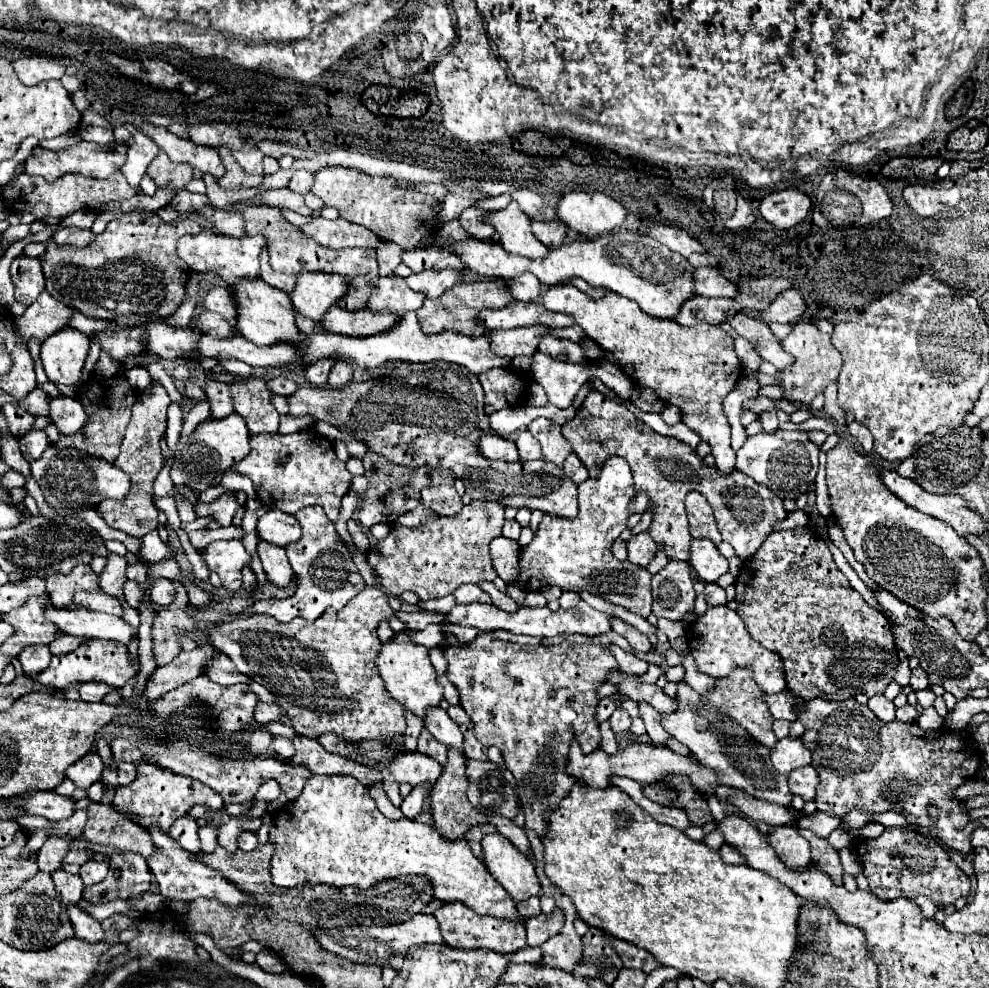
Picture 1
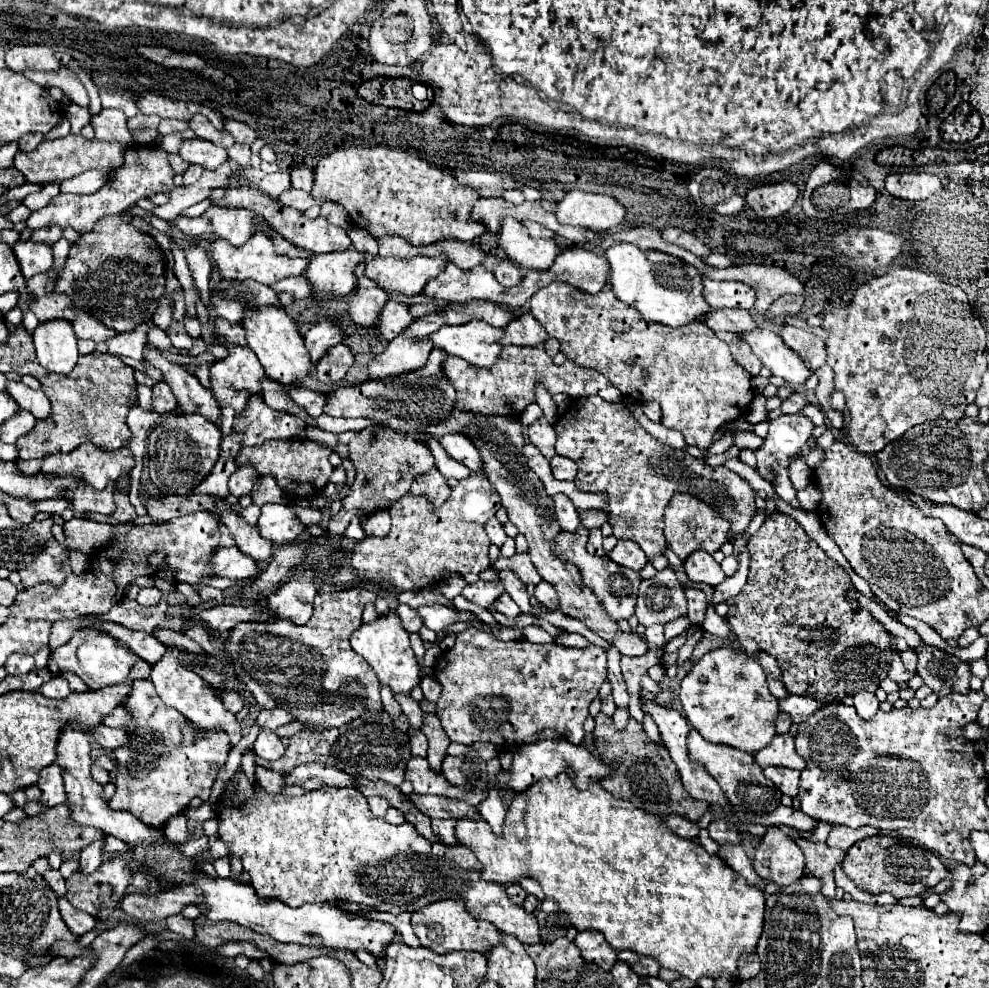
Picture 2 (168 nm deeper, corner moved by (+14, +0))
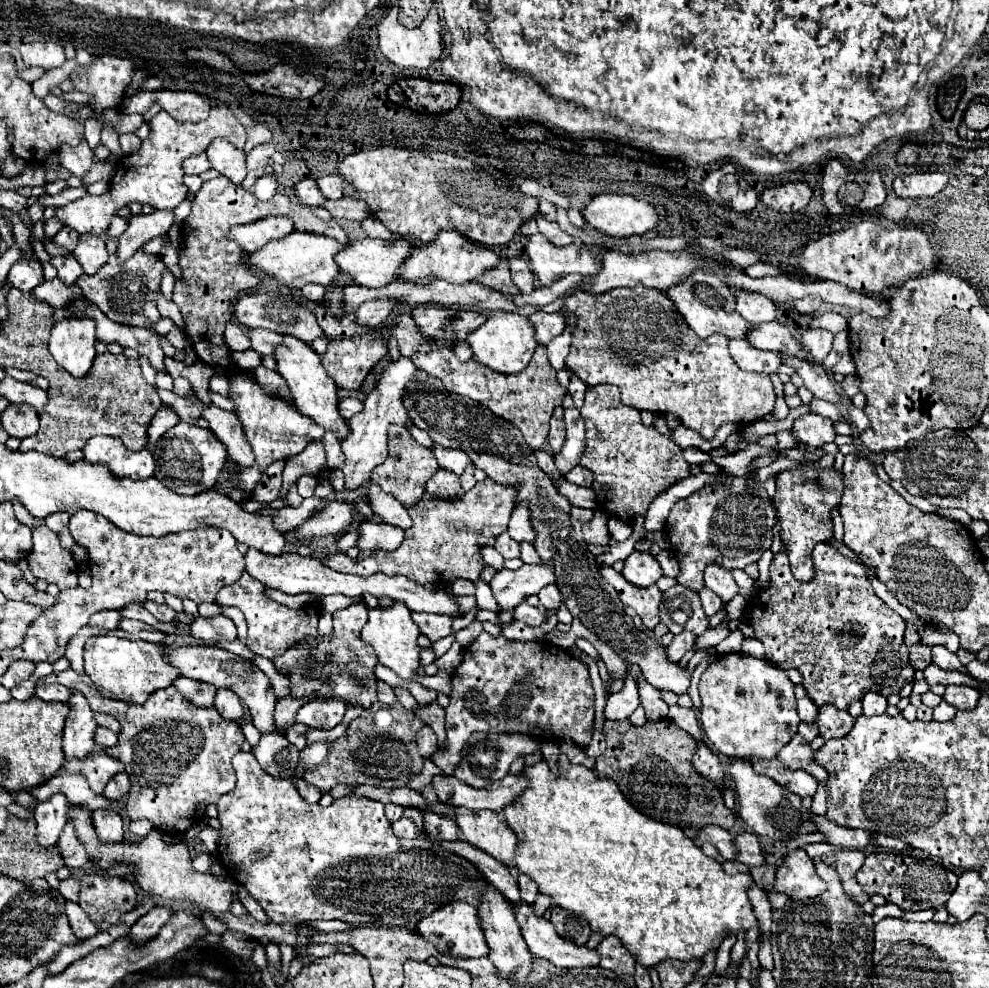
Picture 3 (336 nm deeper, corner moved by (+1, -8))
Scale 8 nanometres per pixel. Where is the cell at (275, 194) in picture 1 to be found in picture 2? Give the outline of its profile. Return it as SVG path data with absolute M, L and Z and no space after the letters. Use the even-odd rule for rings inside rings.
M286 190L284 194L278 196L278 200L290 208L296 208L296 210L308 210L310 206L314 204L322 204L324 200L322 198L312 198L308 192L304 190Z

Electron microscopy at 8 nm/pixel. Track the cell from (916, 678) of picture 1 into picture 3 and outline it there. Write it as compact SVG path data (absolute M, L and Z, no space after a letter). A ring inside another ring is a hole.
M915 644L909 648L909 662L915 666L915 670L925 670L927 664L931 664L931 646L927 644Z

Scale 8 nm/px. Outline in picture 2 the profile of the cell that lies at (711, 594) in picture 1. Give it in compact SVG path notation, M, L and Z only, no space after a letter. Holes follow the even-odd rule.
M686 588L686 598L688 598L688 618L692 620L692 624L702 624L704 622L704 614L706 614L706 596L702 590L694 590L694 588Z

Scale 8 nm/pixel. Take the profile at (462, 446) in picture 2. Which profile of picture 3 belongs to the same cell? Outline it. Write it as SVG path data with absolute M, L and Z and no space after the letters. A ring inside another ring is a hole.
M437 444L431 446L431 450L433 450L433 454L435 454L439 466L441 466L441 468L447 468L447 470L451 470L451 472L455 472L457 476L461 476L463 470L465 470L465 466L471 462L471 460L467 458L467 454L463 454L463 450L443 448L443 446L437 446Z

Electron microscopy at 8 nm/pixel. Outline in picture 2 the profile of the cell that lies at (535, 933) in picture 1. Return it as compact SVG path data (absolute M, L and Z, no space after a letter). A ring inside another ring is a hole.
M544 898L536 906L534 916L538 920L540 934L542 934L544 942L552 942L552 940L564 936L566 928L570 926L570 920L558 910L558 904L554 900L550 900L550 898Z

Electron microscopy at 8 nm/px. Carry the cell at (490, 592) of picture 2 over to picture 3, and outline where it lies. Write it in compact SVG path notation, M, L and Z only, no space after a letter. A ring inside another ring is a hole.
M547 562L523 564L519 570L499 570L489 582L497 604L503 610L515 608L525 596L537 594L547 584L555 584L553 566L547 566Z

